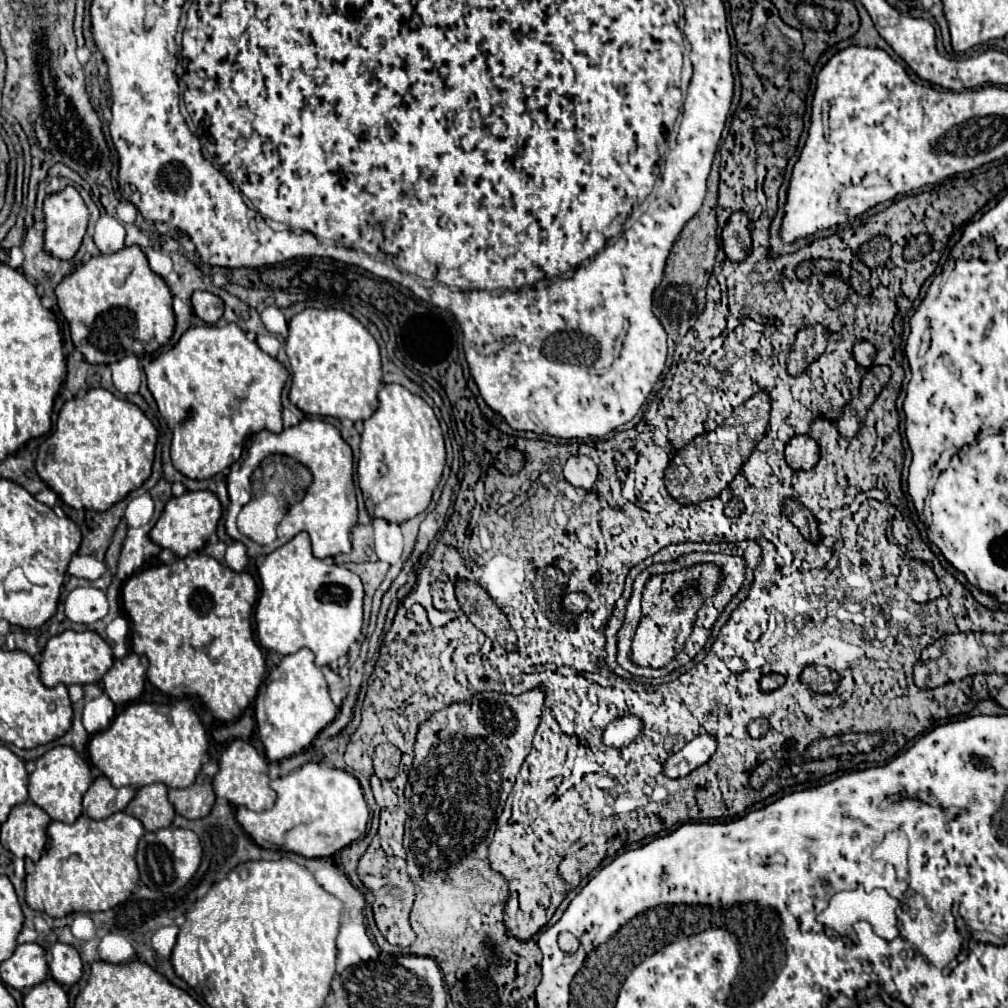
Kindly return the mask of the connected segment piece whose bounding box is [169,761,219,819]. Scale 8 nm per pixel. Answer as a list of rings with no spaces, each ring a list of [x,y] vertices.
[[[209,761],[201,767],[193,785],[185,789],[169,789],[169,801],[179,815],[185,819],[201,819],[211,813],[211,807],[215,803],[211,781],[217,771],[219,765],[215,761]]]

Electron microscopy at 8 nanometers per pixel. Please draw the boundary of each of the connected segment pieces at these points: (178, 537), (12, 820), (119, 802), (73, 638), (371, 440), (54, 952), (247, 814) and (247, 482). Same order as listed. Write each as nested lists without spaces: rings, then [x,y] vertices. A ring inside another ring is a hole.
[[[187,491],[181,497],[173,497],[165,505],[159,521],[151,529],[151,539],[159,547],[171,549],[179,557],[185,557],[193,551],[201,551],[207,545],[209,537],[215,533],[217,523],[221,519],[221,511],[223,509],[221,509],[221,503],[219,503],[215,493],[211,493],[211,491]]]
[[[35,803],[13,807],[9,819],[1,825],[1,843],[15,857],[37,861],[47,843],[47,827],[51,817]]]
[[[99,775],[83,797],[85,815],[91,819],[105,819],[117,811],[123,811],[127,803],[135,797],[135,789],[121,787],[115,789],[105,775]]]
[[[63,631],[55,637],[51,637],[45,645],[43,651],[43,659],[41,659],[41,681],[47,687],[55,687],[59,683],[63,685],[87,685],[87,683],[99,683],[101,677],[107,673],[107,669],[113,665],[115,657],[113,651],[109,647],[109,643],[105,643],[95,631]]]
[[[397,383],[383,385],[379,391],[379,407],[365,421],[365,431],[361,435],[361,459],[357,463],[357,479],[369,513],[391,523],[403,523],[407,519],[413,519],[415,515],[425,511],[427,505],[431,503],[431,495],[441,479],[443,467],[445,467],[445,441],[433,409],[419,395],[411,393],[403,385]]]
[[[55,943],[51,947],[51,963],[49,969],[61,985],[73,985],[81,979],[83,967],[81,967],[81,957],[75,947],[65,945],[65,943]]]
[[[305,763],[301,769],[271,781],[271,787],[277,793],[277,801],[269,811],[255,813],[247,807],[237,807],[237,821],[253,837],[253,841],[265,849],[291,851],[303,857],[331,857],[333,853],[341,851],[349,843],[357,841],[367,831],[369,807],[363,799],[361,785],[351,773],[343,769],[335,769],[319,763]]]
[[[303,419],[299,425],[287,427],[281,433],[271,431],[259,431],[251,437],[251,443],[247,447],[247,455],[243,461],[237,461],[231,467],[229,479],[226,479],[229,495],[229,506],[225,520],[226,533],[229,533],[235,541],[243,541],[247,545],[247,551],[251,557],[267,555],[276,548],[285,545],[289,539],[293,539],[297,533],[307,531],[311,535],[313,543],[313,555],[319,559],[335,557],[339,553],[351,551],[351,527],[357,523],[357,497],[355,497],[355,485],[353,485],[353,453],[351,447],[341,437],[341,431],[319,419]],[[269,473],[277,475],[277,495],[281,501],[293,501],[297,499],[297,505],[293,505],[285,519],[277,527],[277,539],[273,545],[257,545],[255,541],[247,539],[239,533],[235,525],[235,517],[241,511],[245,503],[251,499],[251,475],[265,475],[265,491],[269,491]]]

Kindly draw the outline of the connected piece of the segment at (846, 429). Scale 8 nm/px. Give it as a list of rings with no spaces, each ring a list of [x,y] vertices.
[[[845,409],[845,413],[843,413],[841,419],[839,419],[839,433],[841,433],[843,437],[851,439],[851,437],[855,437],[855,433],[859,431],[859,427],[861,427],[861,419],[857,417],[857,413]]]

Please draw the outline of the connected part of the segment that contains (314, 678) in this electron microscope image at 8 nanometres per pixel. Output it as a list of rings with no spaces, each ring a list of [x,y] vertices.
[[[299,649],[297,653],[285,655],[279,665],[271,669],[269,677],[263,683],[259,703],[261,713],[255,715],[257,729],[265,745],[265,755],[271,761],[287,759],[303,751],[317,737],[317,733],[335,719],[339,711],[329,697],[323,673],[315,665],[313,651],[309,649]]]

